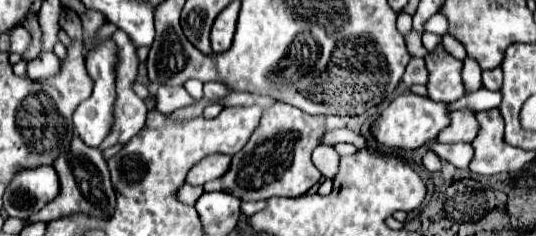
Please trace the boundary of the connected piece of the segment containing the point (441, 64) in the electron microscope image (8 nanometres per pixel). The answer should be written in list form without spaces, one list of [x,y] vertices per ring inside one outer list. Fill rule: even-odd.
[[[442,43],[424,57],[428,69],[428,95],[434,101],[452,103],[464,95],[464,85],[460,79],[462,61],[454,59],[448,51],[444,51]]]

